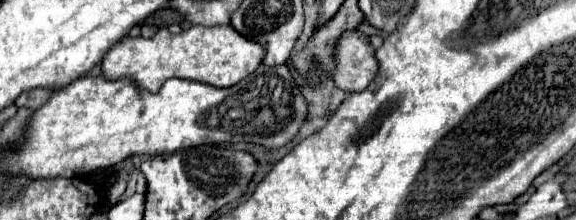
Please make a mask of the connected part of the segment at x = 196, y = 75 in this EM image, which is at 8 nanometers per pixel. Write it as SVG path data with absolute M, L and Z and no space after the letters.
M191 26L179 34L161 28L153 38L123 38L103 58L101 76L105 80L129 78L147 92L157 92L169 78L199 80L211 86L229 88L251 74L261 64L263 54L257 42L243 38L233 26Z

